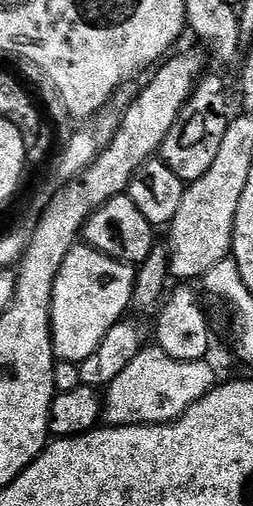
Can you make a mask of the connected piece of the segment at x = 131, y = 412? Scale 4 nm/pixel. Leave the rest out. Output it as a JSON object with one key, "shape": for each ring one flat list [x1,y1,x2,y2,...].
{"shape":[[145,346,107,387,103,396,103,418,114,427,173,423,190,409,190,405,206,397,206,393,217,386,216,371,210,364,203,359,178,361,161,347]]}

